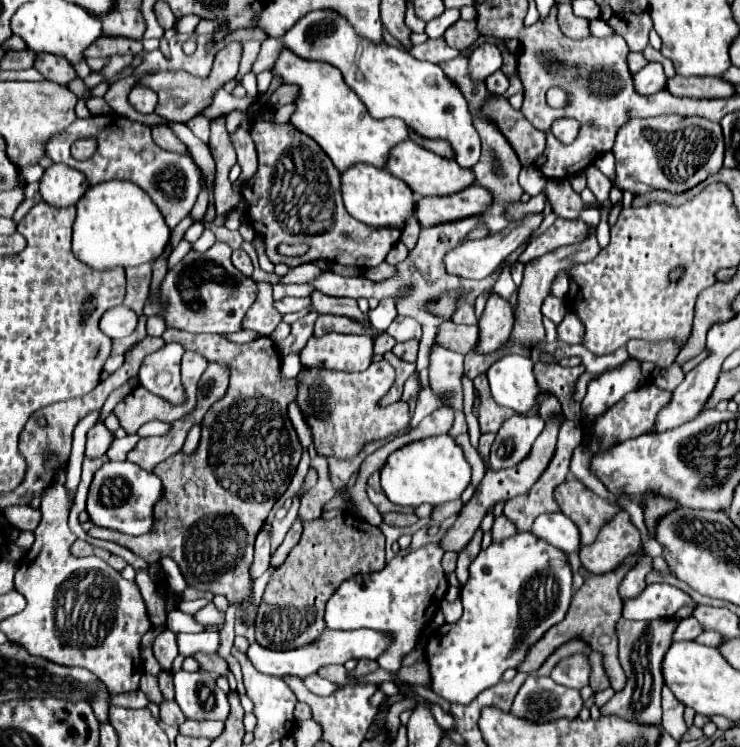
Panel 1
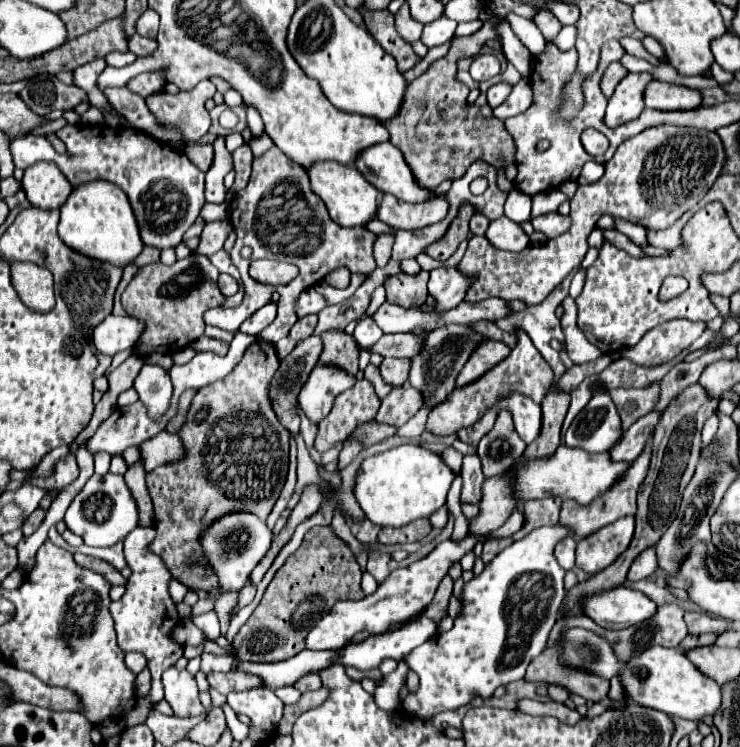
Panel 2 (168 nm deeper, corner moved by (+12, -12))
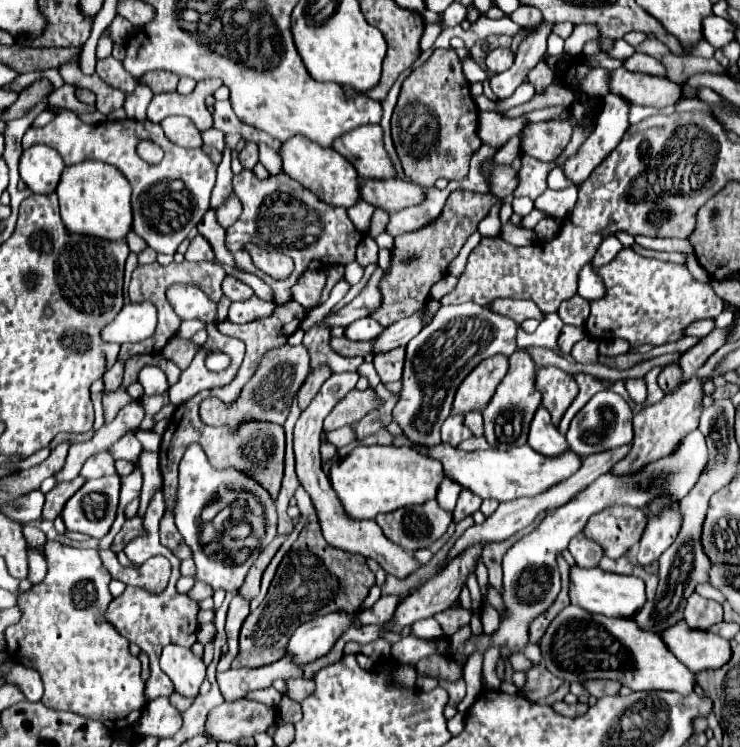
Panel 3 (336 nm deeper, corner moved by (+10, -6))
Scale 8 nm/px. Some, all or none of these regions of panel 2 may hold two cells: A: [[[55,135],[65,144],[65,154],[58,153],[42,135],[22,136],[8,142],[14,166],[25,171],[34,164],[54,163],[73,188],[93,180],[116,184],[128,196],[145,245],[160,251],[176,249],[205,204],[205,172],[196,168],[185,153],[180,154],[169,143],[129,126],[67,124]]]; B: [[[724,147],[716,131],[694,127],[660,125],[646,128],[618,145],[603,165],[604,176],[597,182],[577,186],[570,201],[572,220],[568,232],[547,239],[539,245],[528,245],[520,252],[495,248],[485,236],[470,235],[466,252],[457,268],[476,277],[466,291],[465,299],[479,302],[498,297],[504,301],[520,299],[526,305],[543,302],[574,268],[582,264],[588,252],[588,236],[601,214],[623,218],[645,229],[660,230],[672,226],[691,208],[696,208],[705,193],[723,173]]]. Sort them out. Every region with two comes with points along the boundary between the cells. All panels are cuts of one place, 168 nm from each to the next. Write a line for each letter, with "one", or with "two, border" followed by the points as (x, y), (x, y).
A: one
B: one

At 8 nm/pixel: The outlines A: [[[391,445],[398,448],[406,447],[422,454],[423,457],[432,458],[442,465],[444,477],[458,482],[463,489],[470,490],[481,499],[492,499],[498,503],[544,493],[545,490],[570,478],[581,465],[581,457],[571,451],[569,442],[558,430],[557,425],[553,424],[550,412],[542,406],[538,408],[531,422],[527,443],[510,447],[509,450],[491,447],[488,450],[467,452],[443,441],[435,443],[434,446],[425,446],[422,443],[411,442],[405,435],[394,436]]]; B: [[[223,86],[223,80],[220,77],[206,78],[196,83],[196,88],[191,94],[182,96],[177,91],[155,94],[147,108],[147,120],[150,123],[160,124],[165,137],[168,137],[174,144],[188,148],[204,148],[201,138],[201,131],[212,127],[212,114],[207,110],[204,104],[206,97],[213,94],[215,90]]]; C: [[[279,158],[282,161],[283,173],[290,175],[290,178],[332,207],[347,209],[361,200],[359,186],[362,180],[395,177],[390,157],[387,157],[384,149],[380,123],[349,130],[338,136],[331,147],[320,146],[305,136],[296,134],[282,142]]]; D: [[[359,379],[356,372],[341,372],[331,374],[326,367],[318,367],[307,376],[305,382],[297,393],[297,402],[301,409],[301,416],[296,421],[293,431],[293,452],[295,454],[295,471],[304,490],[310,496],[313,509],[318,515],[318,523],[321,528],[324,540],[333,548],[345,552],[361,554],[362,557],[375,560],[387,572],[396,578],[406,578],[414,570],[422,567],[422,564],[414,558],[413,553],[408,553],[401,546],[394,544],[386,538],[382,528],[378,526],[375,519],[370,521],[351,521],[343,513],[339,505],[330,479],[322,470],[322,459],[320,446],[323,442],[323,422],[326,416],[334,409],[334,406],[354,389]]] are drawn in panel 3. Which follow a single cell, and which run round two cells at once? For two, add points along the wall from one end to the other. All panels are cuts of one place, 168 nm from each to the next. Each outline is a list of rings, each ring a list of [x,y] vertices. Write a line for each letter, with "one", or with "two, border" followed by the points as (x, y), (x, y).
A: two, border (526, 443), (536, 452), (547, 457), (553, 457), (570, 451)
B: two, border (159, 123), (166, 117), (182, 115), (187, 117), (200, 131)
C: two, border (331, 148), (335, 149), (354, 168), (361, 180)
D: two, border (331, 375), (319, 387), (302, 412)

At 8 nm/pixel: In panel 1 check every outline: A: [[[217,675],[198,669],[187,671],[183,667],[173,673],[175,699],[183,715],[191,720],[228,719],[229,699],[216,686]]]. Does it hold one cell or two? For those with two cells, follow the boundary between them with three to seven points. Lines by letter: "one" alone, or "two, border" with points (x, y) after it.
A: one

